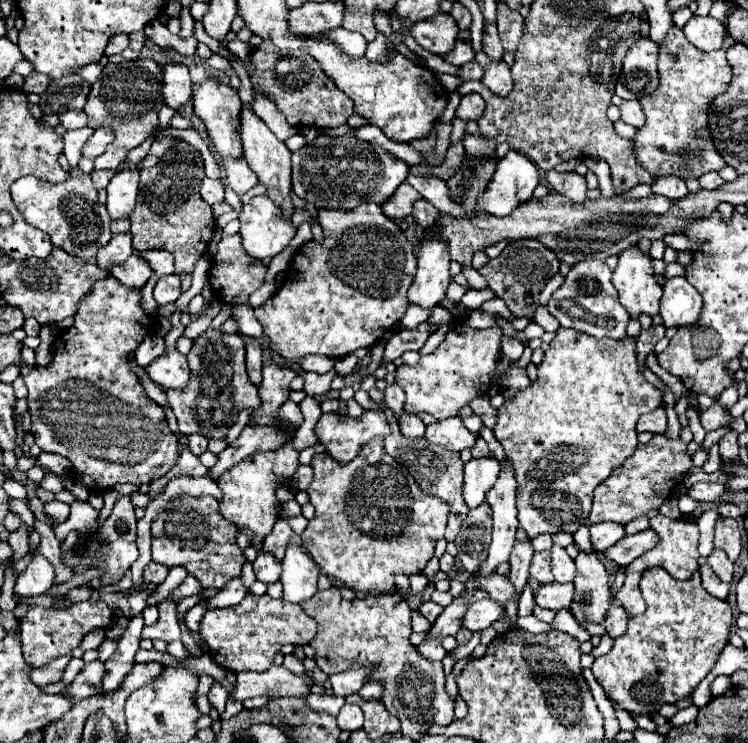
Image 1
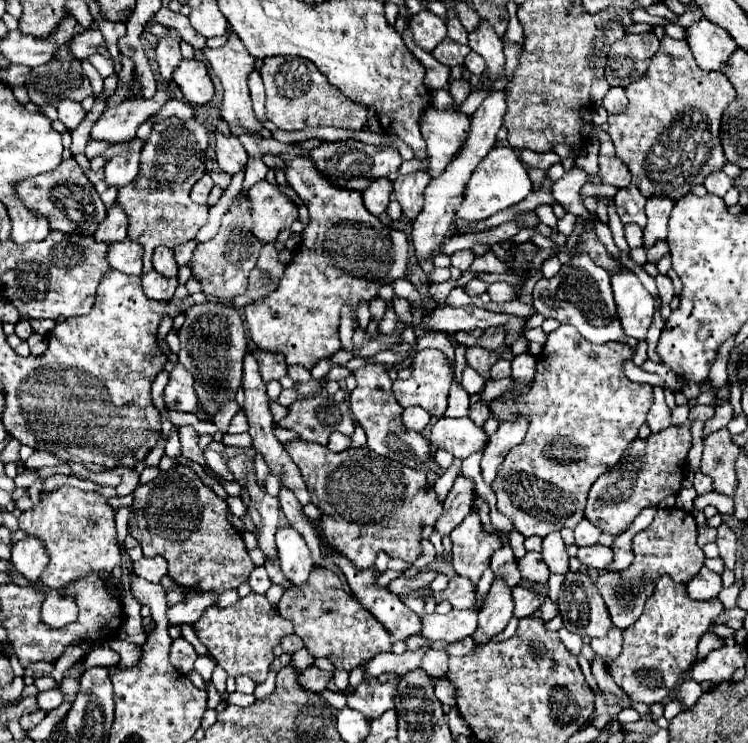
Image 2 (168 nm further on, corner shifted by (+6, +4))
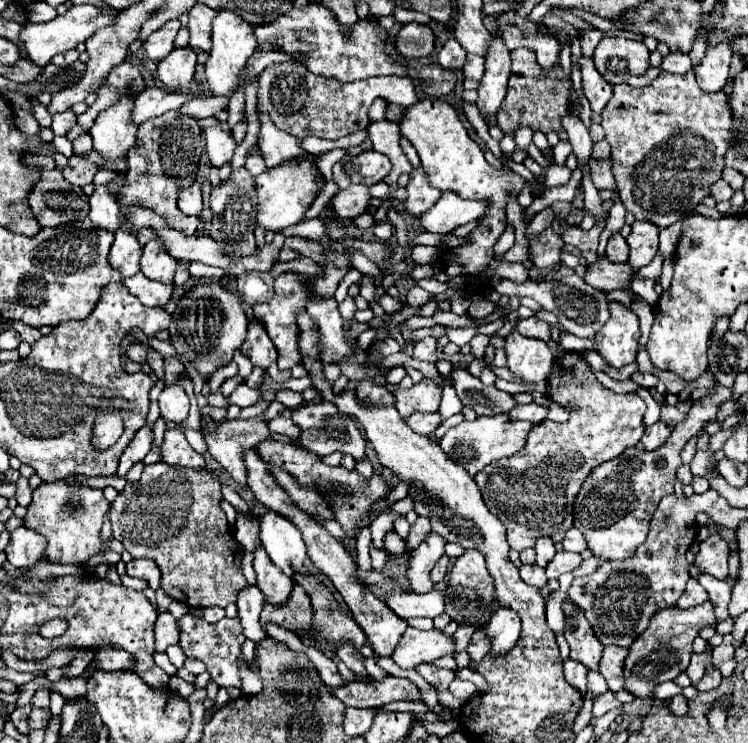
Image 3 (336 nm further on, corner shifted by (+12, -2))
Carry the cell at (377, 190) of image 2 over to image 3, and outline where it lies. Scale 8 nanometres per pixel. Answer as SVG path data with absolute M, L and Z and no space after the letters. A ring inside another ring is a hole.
M352 185L348 189L340 189L332 197L332 209L336 209L342 219L356 219L358 215L368 211L370 201L372 197L366 185Z

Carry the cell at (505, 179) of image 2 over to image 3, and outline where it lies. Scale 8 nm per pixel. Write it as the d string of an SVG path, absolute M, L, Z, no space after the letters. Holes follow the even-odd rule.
M452 191L442 193L438 203L420 215L420 225L432 233L452 233L452 229L476 221L484 215L488 201L462 199Z

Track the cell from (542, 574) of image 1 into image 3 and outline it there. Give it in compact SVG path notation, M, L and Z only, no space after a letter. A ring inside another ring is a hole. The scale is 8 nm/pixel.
M522 565L522 567L520 567L520 577L522 577L528 585L534 585L534 587L538 587L538 589L546 585L544 569L540 569L538 565Z

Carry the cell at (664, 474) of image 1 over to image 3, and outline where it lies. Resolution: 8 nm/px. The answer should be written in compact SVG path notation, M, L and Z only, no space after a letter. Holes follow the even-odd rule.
M718 385L714 393L702 397L692 405L688 419L672 429L672 435L662 447L658 447L656 451L646 451L642 447L626 449L620 457L614 457L604 465L598 465L590 473L588 481L584 481L576 497L574 527L586 537L588 547L596 557L604 557L604 559L632 557L636 547L648 535L648 525L660 499L674 493L676 469L682 465L680 451L684 449L686 441L692 435L696 435L706 421L714 419L718 405L722 401L728 401L730 397L732 391Z

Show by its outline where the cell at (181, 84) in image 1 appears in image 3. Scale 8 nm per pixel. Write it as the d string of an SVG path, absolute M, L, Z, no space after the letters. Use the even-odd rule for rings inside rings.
M172 19L172 21L168 21L162 29L154 31L154 33L144 41L144 51L146 51L146 55L148 55L154 63L162 61L162 59L174 49L174 37L176 37L178 29L180 29L180 21L178 21L178 19Z

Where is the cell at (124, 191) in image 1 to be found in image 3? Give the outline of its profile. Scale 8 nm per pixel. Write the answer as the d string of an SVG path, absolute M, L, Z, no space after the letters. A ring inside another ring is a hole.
M124 97L102 111L90 129L94 149L102 155L106 165L128 157L128 151L136 145L136 125L132 125L132 117L128 117L132 111L132 99L134 97Z

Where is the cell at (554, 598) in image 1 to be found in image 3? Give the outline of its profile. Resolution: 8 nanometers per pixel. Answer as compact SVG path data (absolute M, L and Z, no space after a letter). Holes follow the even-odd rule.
M498 607L496 613L492 613L488 633L492 633L492 651L490 653L506 653L512 649L512 643L518 641L520 635L520 617L512 613L508 607Z

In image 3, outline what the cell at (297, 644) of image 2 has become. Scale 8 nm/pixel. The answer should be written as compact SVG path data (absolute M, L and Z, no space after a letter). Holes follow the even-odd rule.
M248 585L238 593L238 615L244 625L244 633L255 643L266 637L263 627L260 627L260 614L265 603L264 594L256 585Z

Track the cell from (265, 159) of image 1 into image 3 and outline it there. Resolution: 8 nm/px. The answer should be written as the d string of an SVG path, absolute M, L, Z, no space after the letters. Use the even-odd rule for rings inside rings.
M222 9L214 19L212 29L212 51L206 61L206 81L210 85L210 93L214 97L230 97L240 81L240 75L244 71L246 59L256 51L256 41L252 41L252 29L250 25L238 17L236 13L230 13Z

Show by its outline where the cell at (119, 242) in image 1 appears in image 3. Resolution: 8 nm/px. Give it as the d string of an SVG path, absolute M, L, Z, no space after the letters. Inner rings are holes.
M98 185L90 197L90 219L100 229L112 233L120 229L120 207L116 205L116 197L106 189L106 185Z

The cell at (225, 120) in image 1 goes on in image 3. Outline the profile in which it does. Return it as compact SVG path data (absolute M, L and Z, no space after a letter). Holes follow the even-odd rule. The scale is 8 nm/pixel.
M174 49L164 61L158 65L160 81L168 89L188 89L194 81L196 53L192 49Z

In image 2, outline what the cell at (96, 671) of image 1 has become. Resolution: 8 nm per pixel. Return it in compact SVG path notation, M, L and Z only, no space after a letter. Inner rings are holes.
M50 689L50 691L38 693L36 699L38 699L38 707L40 707L42 711L50 711L50 709L58 707L58 705L60 705L60 699L64 699L64 697L62 697L60 689Z

